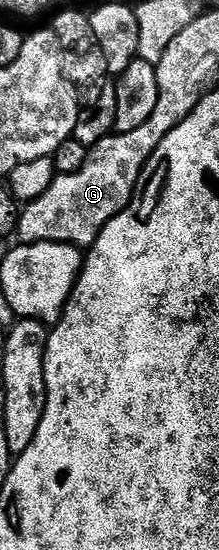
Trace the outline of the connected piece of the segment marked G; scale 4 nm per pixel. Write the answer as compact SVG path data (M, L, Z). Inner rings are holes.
M158 64L156 68L159 95L156 109L148 116L147 123L134 132L112 132L95 146L89 147L86 163L80 172L57 175L41 196L27 201L18 216L16 238L19 243L29 244L43 239L64 242L71 237L69 234L75 234L93 244L98 239L98 233L134 199L134 192L142 180L142 169L156 152L160 140L164 140L172 128L191 114L200 96L198 78L194 78L194 82L190 82L190 78L186 78L186 82L170 82L170 74L162 74L162 67ZM134 133L138 134L138 138L134 138Z

